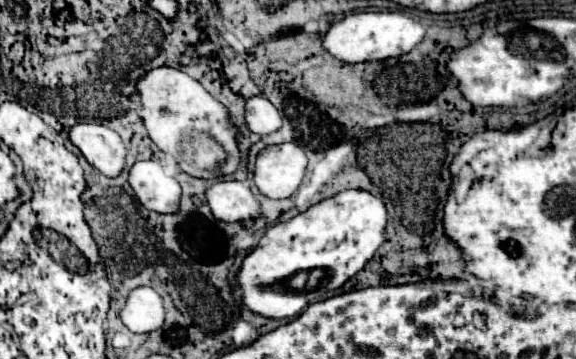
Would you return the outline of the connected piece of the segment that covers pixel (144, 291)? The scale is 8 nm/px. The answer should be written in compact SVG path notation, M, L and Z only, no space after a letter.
M134 288L120 310L120 318L132 332L152 332L164 322L162 298L152 288Z

